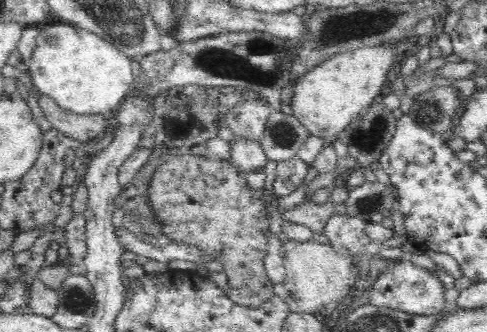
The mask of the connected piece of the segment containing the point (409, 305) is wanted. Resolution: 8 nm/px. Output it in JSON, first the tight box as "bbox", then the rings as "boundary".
{"bbox":[369,257,444,316],"boundary":[[[409,257],[399,259],[396,264],[390,264],[380,278],[374,282],[370,290],[369,303],[372,306],[385,306],[390,310],[399,310],[408,314],[429,316],[438,314],[443,309],[444,286],[435,273],[418,266]]]}

